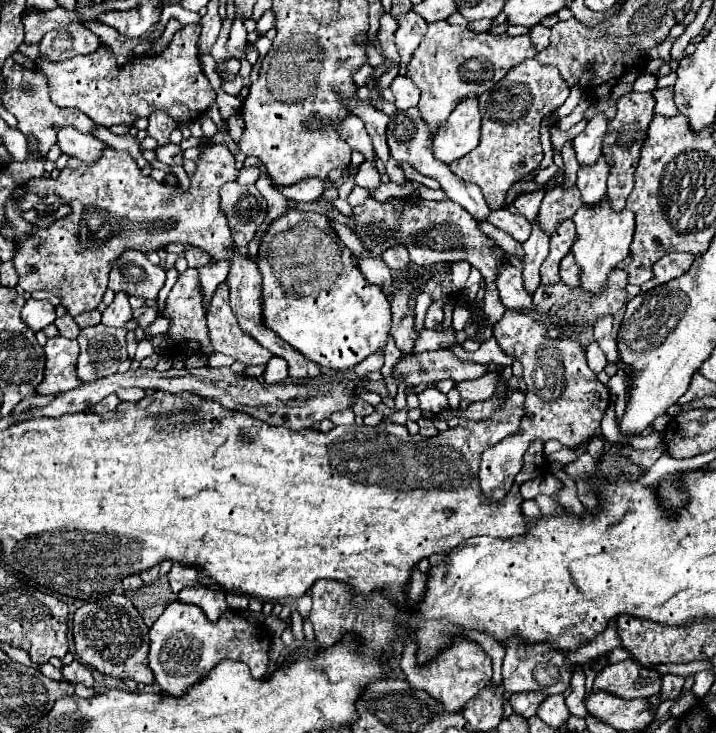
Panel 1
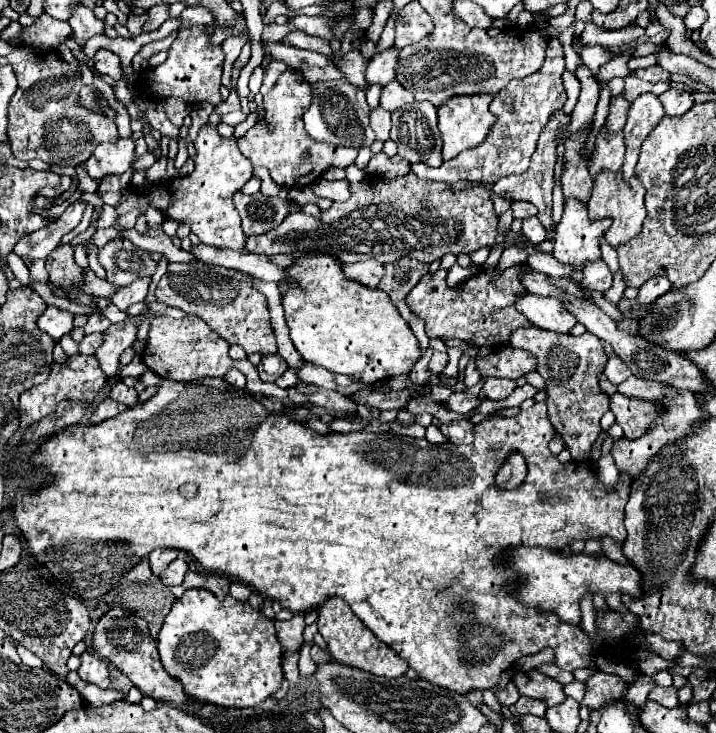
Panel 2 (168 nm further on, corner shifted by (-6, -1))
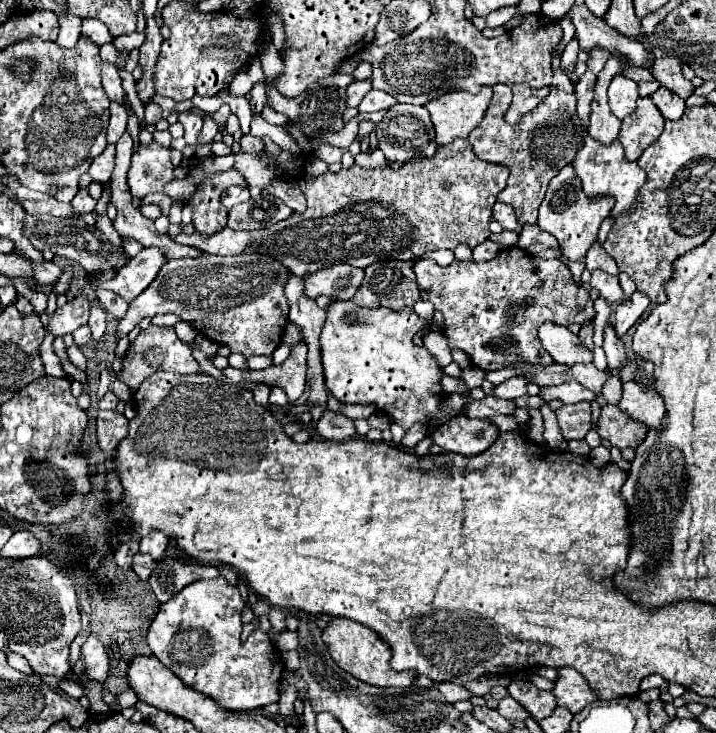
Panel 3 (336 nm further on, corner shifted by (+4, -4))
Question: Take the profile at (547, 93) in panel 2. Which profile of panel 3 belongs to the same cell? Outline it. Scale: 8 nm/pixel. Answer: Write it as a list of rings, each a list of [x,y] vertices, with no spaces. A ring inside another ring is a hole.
[[[513,86],[513,102],[505,114],[505,120],[509,124],[517,124],[525,114],[529,114],[549,94],[547,90],[549,88],[529,90],[529,86]]]

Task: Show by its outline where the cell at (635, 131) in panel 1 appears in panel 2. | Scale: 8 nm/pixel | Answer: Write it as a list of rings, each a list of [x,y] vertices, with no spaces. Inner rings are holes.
[[[643,93],[639,95],[631,107],[629,107],[629,115],[627,115],[627,125],[623,129],[623,137],[625,137],[625,163],[621,167],[623,173],[623,181],[629,183],[629,179],[633,177],[637,159],[639,159],[639,151],[641,145],[645,141],[645,137],[653,131],[653,127],[665,117],[663,105],[659,101],[657,95],[653,93]]]

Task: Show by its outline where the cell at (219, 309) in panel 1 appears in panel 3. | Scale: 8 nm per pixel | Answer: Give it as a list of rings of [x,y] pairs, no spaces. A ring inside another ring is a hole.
[[[239,254],[239,256],[211,256],[169,260],[153,286],[129,302],[127,316],[119,322],[117,336],[129,334],[145,316],[173,312],[189,322],[199,334],[231,348],[231,352],[253,356],[271,354],[285,330],[289,304],[285,298],[285,284],[291,272],[269,254]]]

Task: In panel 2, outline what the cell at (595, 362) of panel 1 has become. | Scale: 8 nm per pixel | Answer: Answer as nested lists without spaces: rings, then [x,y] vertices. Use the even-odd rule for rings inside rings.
[[[611,355],[607,359],[607,365],[605,365],[605,375],[607,375],[607,379],[611,383],[619,385],[619,383],[623,383],[631,375],[631,369],[627,367],[627,363],[623,363],[623,359],[619,359],[617,355]]]

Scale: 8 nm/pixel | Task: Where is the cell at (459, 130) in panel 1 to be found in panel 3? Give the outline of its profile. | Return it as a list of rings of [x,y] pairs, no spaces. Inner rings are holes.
[[[481,88],[477,94],[449,92],[425,104],[431,114],[437,144],[449,144],[455,138],[467,138],[485,116],[485,106],[493,96],[491,88]]]

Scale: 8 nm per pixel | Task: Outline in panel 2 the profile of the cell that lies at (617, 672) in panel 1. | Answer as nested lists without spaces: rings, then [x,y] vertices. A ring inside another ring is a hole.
[[[597,671],[595,675],[591,675],[587,679],[587,693],[581,701],[581,705],[595,709],[601,709],[603,705],[611,703],[611,701],[619,701],[623,699],[625,691],[629,689],[627,683],[623,683],[623,679],[619,675],[609,675],[603,671]]]

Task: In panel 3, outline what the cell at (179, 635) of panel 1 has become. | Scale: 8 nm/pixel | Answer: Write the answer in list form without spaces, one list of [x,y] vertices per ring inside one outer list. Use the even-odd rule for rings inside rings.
[[[223,578],[193,582],[159,606],[147,632],[149,648],[175,676],[233,712],[275,704],[285,670],[267,634],[255,630],[247,640],[241,640],[243,622],[235,600],[239,596]]]

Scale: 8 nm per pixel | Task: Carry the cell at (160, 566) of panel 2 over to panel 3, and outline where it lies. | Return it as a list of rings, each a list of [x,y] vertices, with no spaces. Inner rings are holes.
[[[155,530],[155,532],[151,532],[151,534],[141,538],[141,552],[143,554],[151,554],[151,558],[157,560],[157,558],[163,556],[163,552],[167,548],[167,542],[169,542],[169,536],[159,532],[159,530]]]

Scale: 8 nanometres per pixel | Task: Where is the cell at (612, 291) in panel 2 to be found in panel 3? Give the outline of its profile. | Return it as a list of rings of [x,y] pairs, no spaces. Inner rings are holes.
[[[593,242],[593,246],[589,248],[587,252],[587,270],[593,272],[593,270],[603,270],[611,276],[617,276],[619,274],[619,268],[617,264],[613,262],[613,258],[603,250],[603,246],[599,242]]]

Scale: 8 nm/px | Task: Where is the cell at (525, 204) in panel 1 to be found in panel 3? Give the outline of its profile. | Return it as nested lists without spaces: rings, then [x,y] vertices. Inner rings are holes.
[[[497,202],[497,204],[493,206],[493,218],[495,218],[505,230],[513,230],[513,232],[519,232],[519,230],[521,230],[521,224],[517,222],[511,206],[505,206],[505,204]]]

